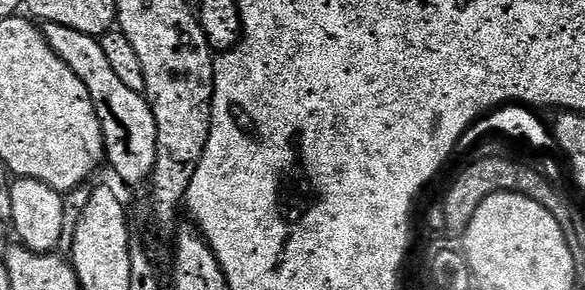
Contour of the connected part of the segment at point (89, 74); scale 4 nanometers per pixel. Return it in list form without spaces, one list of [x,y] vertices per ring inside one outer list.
[[[48,22],[41,26],[48,47],[76,71],[76,79],[88,87],[92,107],[100,119],[102,138],[106,144],[105,164],[126,185],[142,185],[151,180],[156,167],[156,119],[143,94],[130,90],[121,79],[112,72],[108,58],[104,55],[101,40],[81,31],[64,27],[63,24]]]

